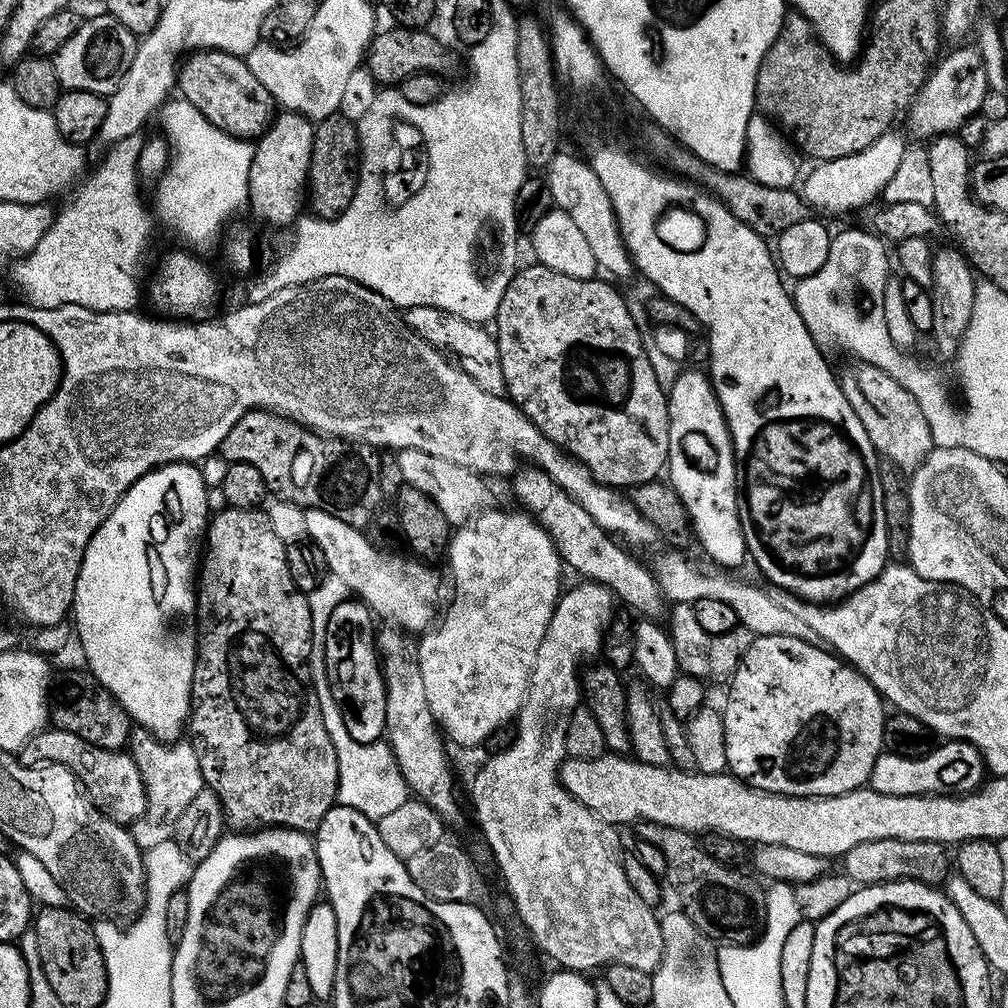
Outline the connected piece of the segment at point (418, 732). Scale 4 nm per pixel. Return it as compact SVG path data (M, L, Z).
M384 626L384 629L376 632L376 651L386 686L384 736L392 747L398 770L402 770L402 778L408 784L408 791L415 799L434 809L445 825L460 824L464 820L464 812L456 797L456 780L452 777L452 764L444 749L445 737L426 702L417 641L395 626Z

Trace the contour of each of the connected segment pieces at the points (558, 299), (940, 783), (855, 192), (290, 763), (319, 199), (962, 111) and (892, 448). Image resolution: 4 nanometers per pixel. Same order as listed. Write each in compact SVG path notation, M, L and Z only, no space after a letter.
M529 263L529 268L521 270L517 276L509 279L506 290L502 294L502 302L498 302L498 314L494 321L494 335L498 346L498 362L502 362L502 378L506 378L506 396L516 404L542 430L542 434L554 442L557 448L568 453L578 461L600 484L617 490L631 490L638 484L645 484L657 479L665 471L670 446L670 426L668 425L668 394L665 388L658 386L654 378L654 366L650 366L650 358L646 340L640 337L642 328L636 324L628 309L629 301L604 278L583 280L570 278L570 274L558 274L558 270L550 270L544 264Z
M945 739L932 752L922 756L899 756L881 751L874 762L870 787L895 796L955 796L975 792L986 780L986 765L980 752L965 740Z
M894 130L884 132L865 151L860 151L856 155L817 163L816 169L804 180L804 188L802 187L804 199L813 209L821 208L824 212L840 214L858 210L876 198L878 200L883 188L896 174L908 149L907 143L904 144L903 138L895 132Z
M221 507L221 512L211 517L210 523L206 529L206 547L202 552L202 563L198 568L198 595L196 598L196 618L198 621L198 635L196 637L196 665L194 666L194 674L192 675L192 699L190 701L190 732L192 728L192 736L190 742L194 746L194 750L198 754L198 766L202 770L202 778L205 785L211 792L218 794L218 798L224 807L224 819L229 829L235 830L240 834L249 832L259 832L266 828L292 828L295 832L315 833L316 827L322 822L322 818L326 818L328 811L337 803L336 791L338 790L338 782L340 775L338 774L338 758L334 750L334 742L330 742L330 734L326 730L326 722L322 718L322 710L320 703L316 697L316 684L312 680L312 672L308 669L308 659L312 656L312 647L314 641L312 639L312 615L310 614L310 606L308 605L308 597L303 592L299 592L294 586L294 578L290 578L290 570L286 566L286 545L278 538L278 534L274 534L274 526L270 526L267 511L257 510L255 508L229 508Z
M342 115L327 116L314 127L314 142L308 167L306 204L311 215L333 220L350 206L354 198L356 175L360 168L360 134L357 125Z
M975 47L956 48L943 60L944 57L928 73L927 85L912 99L906 112L908 128L920 142L959 133L962 122L979 113L983 99L989 94L986 74L981 70L980 57Z
M848 363L852 364L838 372L840 389L846 394L846 402L850 402L854 414L858 414L858 422L862 422L870 442L881 457L896 463L904 474L915 472L934 447L930 422L926 422L922 406L918 406L914 394L890 378L890 374L869 364Z

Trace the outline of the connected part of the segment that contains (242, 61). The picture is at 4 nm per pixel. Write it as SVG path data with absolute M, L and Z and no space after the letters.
M205 48L185 55L176 74L176 83L183 100L190 102L190 106L211 124L232 136L259 138L278 115L278 105L270 90L250 74L247 59L232 52Z

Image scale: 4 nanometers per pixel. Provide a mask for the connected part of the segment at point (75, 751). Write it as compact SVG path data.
M48 726L28 741L26 752L36 759L33 761L61 764L69 768L88 793L88 799L92 801L93 808L97 808L103 816L110 818L115 824L130 826L146 810L146 790L142 782L142 774L138 774L138 766L134 766L134 758L129 756L127 751L111 752L78 738L78 734L70 734L70 730Z

